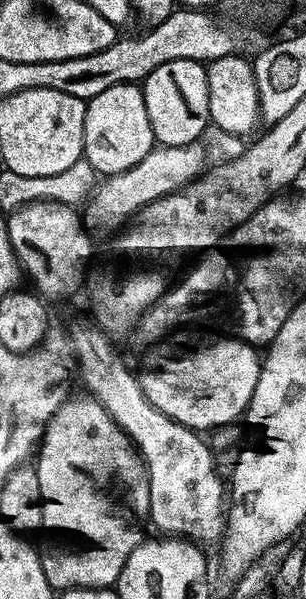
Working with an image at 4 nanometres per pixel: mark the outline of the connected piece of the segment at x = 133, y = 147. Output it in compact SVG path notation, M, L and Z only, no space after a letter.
M120 83L111 85L111 89L103 89L103 93L88 100L85 104L83 137L83 158L98 176L123 173L131 169L131 165L139 165L139 161L143 161L143 157L147 157L155 146L144 90L135 83Z

